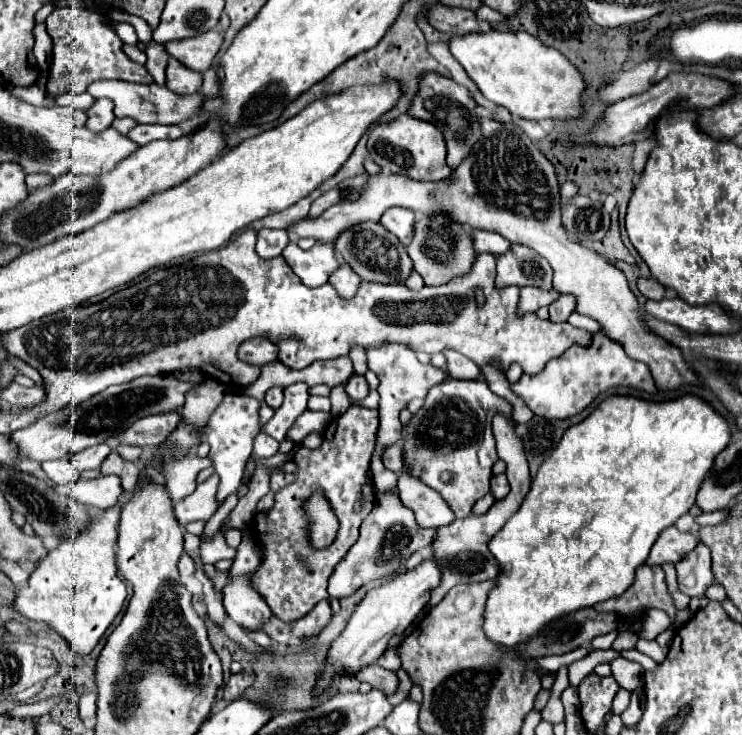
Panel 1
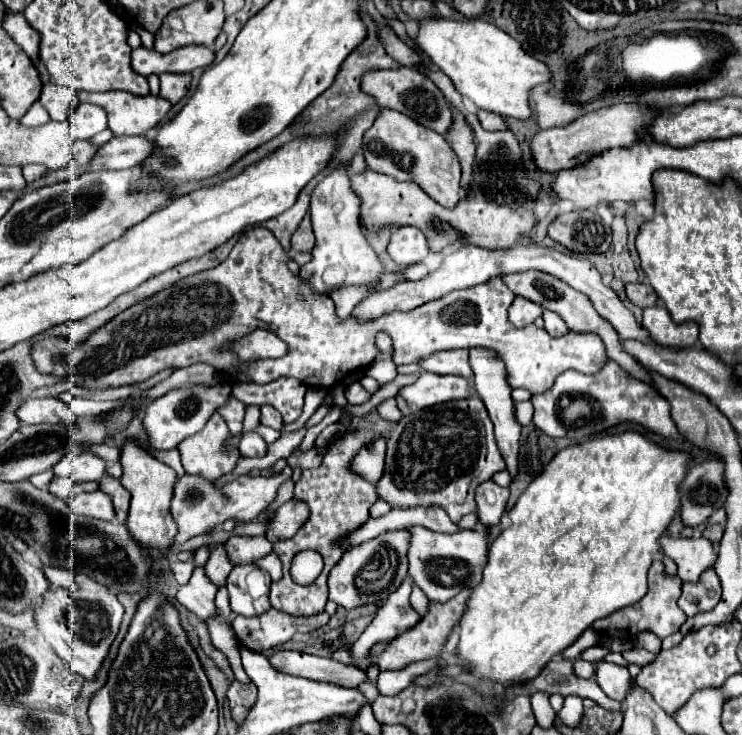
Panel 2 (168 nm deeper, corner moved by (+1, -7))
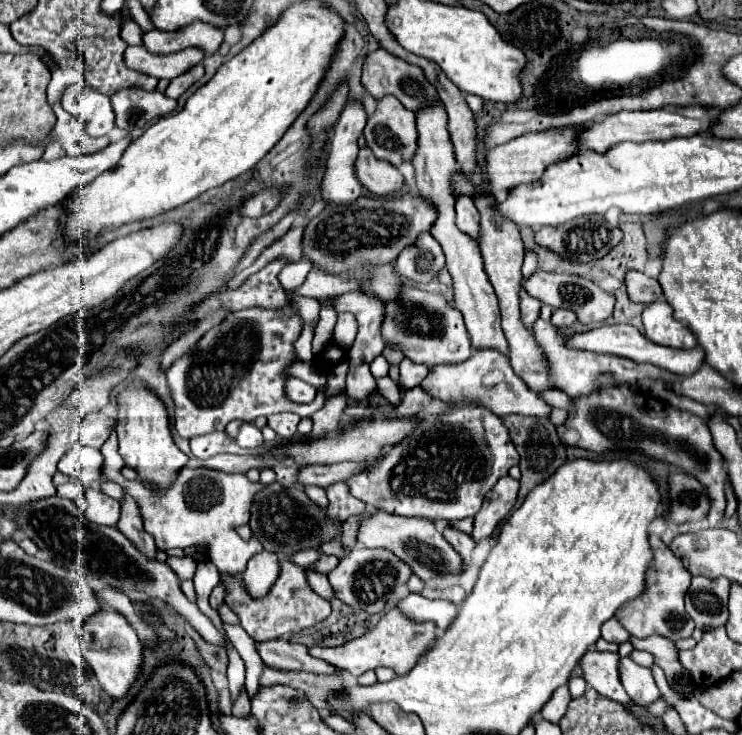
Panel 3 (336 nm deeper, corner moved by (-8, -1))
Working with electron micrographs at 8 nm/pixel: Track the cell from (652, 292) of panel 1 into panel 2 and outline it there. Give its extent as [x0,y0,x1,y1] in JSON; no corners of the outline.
[626,282,658,308]

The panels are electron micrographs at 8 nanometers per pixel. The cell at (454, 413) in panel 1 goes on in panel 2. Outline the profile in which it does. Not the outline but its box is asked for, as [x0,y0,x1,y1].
[376,396,506,522]

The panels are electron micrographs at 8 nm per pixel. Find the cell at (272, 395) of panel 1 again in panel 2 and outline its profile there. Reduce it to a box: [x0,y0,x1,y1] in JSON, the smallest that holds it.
[260,406,282,430]

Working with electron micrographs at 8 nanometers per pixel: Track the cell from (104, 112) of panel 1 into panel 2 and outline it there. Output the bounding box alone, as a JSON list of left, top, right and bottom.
[68,102,108,140]

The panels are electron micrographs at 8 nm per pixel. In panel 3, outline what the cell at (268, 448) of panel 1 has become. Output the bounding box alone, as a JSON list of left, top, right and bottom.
[235,422,263,450]

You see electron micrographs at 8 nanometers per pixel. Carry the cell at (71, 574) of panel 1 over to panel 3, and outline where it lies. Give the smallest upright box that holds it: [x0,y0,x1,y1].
[79,608,141,698]

